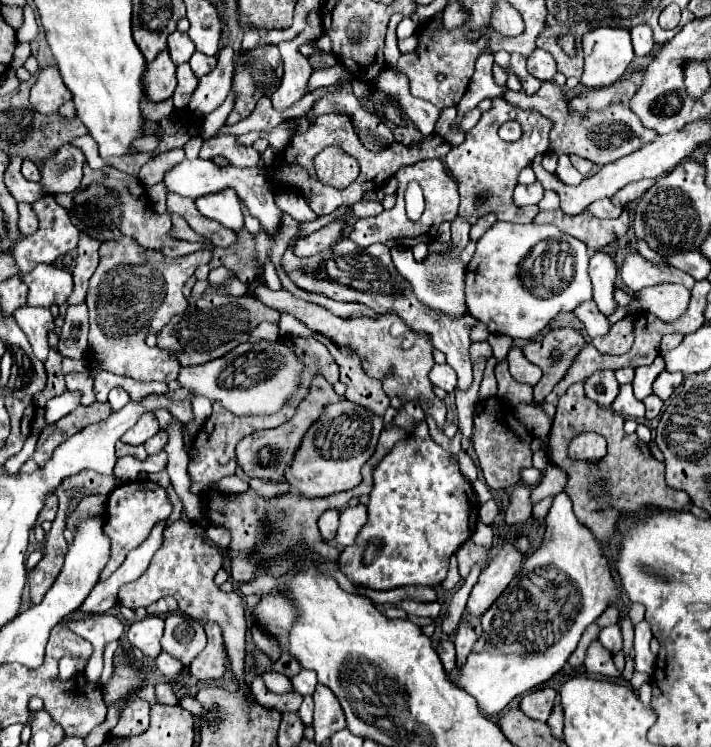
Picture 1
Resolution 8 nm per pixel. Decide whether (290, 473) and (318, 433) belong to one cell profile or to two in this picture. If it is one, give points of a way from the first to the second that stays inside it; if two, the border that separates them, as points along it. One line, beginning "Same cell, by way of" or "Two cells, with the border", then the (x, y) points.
Same cell, by way of (291, 473), (310, 438)

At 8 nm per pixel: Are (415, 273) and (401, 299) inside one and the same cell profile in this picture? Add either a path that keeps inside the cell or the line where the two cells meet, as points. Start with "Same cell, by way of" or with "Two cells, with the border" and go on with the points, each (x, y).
Two cells, with the border (390, 246), (394, 267), (396, 267), (399, 274), (405, 280), (411, 283), (416, 297), (430, 309), (454, 317)

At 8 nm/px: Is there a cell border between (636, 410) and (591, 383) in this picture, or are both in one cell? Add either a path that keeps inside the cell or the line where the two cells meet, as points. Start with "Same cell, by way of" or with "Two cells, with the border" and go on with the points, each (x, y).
Two cells, with the border (610, 408), (611, 404), (613, 404), (613, 402), (615, 401), (615, 398), (617, 398), (617, 396), (619, 395), (620, 385)

